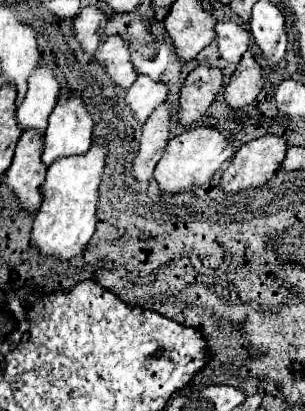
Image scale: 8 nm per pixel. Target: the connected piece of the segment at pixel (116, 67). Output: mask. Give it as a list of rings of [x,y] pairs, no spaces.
[[[120,35],[108,37],[96,51],[96,63],[108,69],[108,75],[116,87],[128,89],[138,73],[130,61],[130,43]]]

